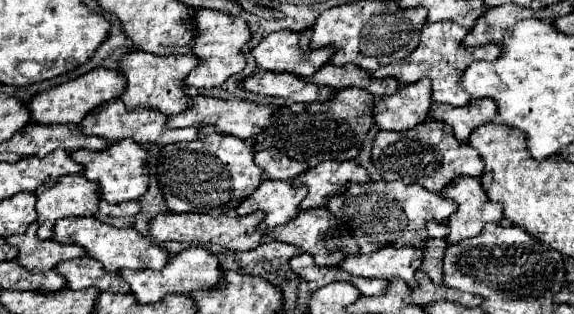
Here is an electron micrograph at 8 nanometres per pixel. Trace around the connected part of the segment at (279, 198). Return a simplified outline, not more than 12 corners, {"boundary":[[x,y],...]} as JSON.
{"boundary":[[264,179],[235,209],[276,227],[298,215],[306,187]]}

